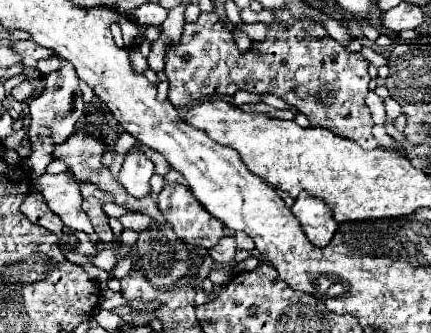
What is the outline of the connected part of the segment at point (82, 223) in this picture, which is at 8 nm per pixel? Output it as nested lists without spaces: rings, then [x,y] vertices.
[[[71,172],[43,174],[41,178],[37,178],[37,184],[47,206],[51,206],[51,212],[55,212],[65,226],[69,226],[71,230],[85,232],[89,236],[95,234],[87,214],[81,210],[83,198],[79,194],[79,184],[75,176],[71,176]]]

